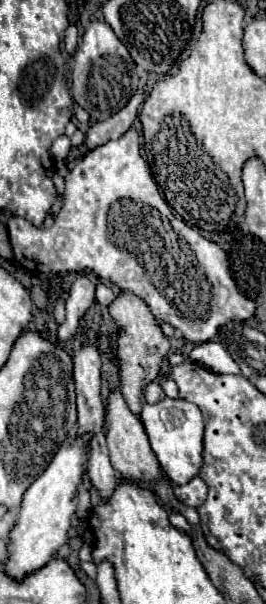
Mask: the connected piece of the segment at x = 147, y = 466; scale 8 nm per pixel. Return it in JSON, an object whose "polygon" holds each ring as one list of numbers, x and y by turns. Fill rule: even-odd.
{"polygon":[[111,389,109,397,107,397,105,423,107,423,107,449,109,449,113,469,131,481,155,481,155,479,159,479,159,475,161,475,159,461,149,445,147,433,145,433,141,421,129,411,127,403,123,401,121,391,117,391,117,389]]}

